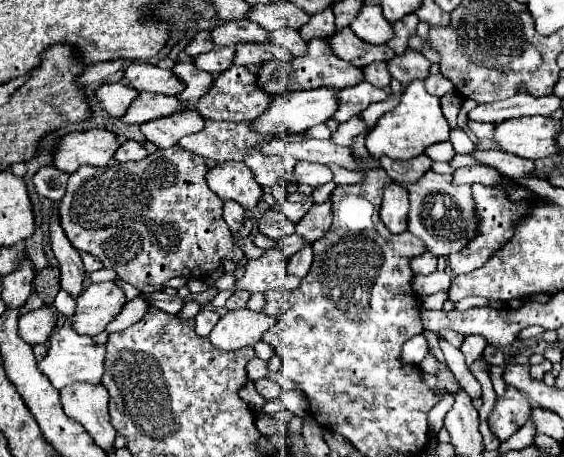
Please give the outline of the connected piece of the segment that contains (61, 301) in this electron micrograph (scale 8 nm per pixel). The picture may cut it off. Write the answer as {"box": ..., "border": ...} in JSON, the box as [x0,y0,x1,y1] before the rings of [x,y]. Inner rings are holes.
{"box":[54,288,74,314],"border":[[[60,288],[60,292],[56,294],[56,300],[54,300],[54,306],[56,306],[58,312],[62,312],[62,314],[74,312],[74,298],[70,298],[64,288]]]}

